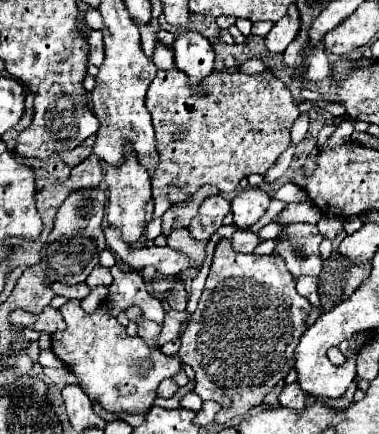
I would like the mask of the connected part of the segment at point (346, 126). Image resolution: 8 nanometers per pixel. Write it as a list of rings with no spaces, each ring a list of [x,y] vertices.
[[[344,119],[344,121],[340,121],[340,123],[338,123],[334,137],[332,137],[326,145],[328,145],[328,147],[332,147],[332,145],[342,145],[342,143],[348,143],[352,133],[354,133],[354,123],[352,123],[352,121],[348,121],[348,119]]]

